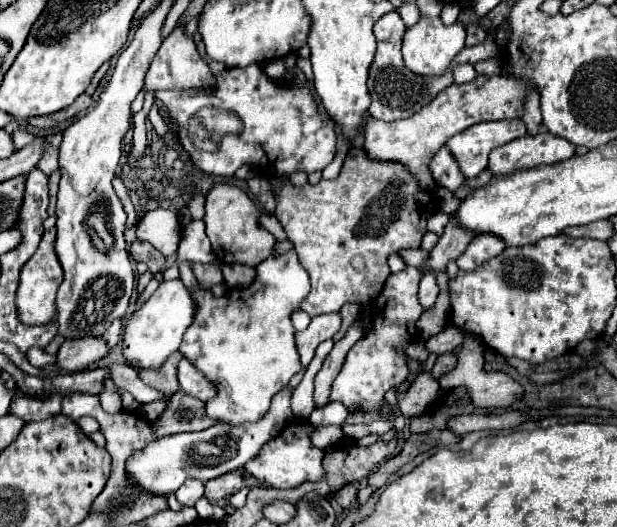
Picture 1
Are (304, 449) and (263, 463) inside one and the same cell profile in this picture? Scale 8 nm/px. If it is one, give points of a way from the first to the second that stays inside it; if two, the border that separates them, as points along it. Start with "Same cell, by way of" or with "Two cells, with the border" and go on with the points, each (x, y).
Same cell, by way of (282, 452)

